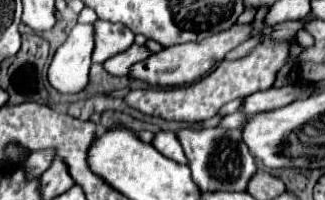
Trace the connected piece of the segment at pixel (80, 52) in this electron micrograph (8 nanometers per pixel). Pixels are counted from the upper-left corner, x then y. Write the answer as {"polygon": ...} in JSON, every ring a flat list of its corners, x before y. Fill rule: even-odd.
{"polygon":[[76,24,68,34,68,40,56,50,48,68,48,80,56,92,76,94,86,88,92,44,92,24]]}

